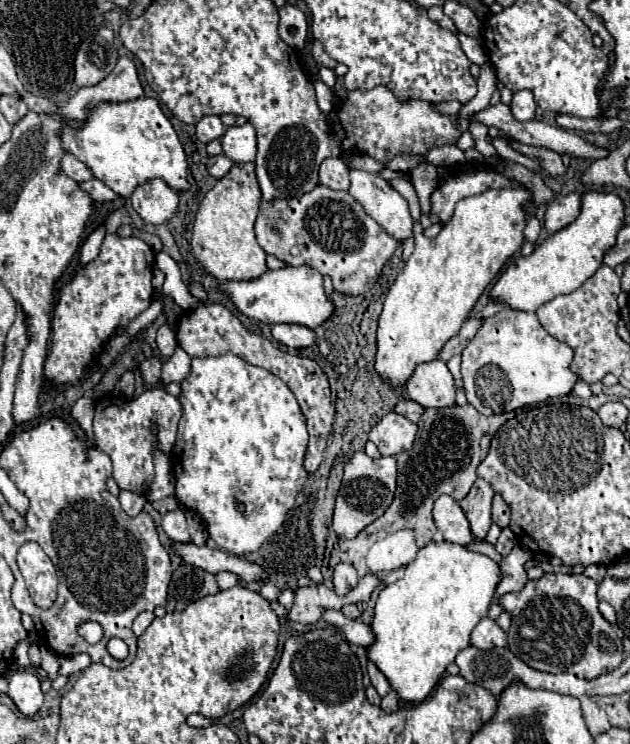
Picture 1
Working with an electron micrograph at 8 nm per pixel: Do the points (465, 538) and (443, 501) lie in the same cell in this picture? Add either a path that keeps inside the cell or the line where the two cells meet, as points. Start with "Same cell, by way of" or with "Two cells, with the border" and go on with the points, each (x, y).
Same cell, by way of (454, 518)

